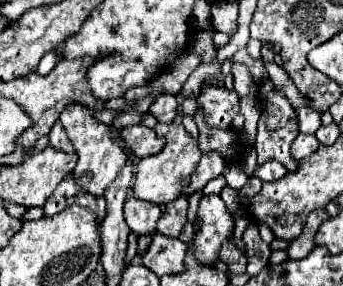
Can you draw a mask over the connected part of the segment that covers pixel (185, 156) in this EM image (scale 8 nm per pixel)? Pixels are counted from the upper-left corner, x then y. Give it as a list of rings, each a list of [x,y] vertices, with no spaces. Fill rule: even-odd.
[[[158,123],[154,127],[154,131],[156,131],[156,135],[162,135],[166,139],[166,145],[158,155],[150,155],[150,157],[140,159],[140,163],[136,167],[132,195],[136,199],[142,199],[142,201],[166,205],[166,203],[178,199],[182,195],[182,189],[186,187],[186,183],[190,183],[190,175],[196,171],[202,151],[198,147],[198,141],[194,141],[186,133],[182,123],[170,123],[170,125]]]

